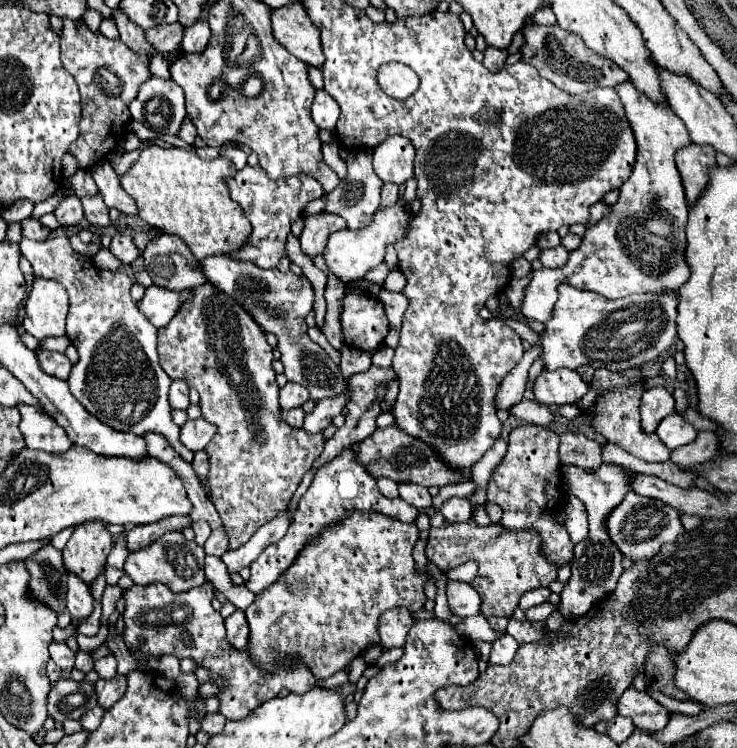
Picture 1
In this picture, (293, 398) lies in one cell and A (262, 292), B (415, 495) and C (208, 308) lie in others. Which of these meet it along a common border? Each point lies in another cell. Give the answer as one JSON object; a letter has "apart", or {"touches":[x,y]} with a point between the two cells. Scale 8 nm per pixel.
{"A":{"touches":[302,386]},"B":"apart","C":{"touches":[278,399]}}

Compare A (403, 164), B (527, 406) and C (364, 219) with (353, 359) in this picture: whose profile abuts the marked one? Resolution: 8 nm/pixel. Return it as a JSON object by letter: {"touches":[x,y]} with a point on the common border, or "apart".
{"A":"apart","B":"apart","C":"apart"}

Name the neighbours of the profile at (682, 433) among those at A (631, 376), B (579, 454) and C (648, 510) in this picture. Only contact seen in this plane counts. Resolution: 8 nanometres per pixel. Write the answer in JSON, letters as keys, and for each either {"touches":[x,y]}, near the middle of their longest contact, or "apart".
{"A":{"touches":[662,441]},"B":"apart","C":"apart"}

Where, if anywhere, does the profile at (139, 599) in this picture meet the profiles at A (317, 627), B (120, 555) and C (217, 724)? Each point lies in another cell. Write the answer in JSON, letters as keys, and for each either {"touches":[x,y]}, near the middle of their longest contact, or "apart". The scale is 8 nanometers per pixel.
{"A":{"touches":[278,669]},"B":"apart","C":{"touches":[222,716]}}

